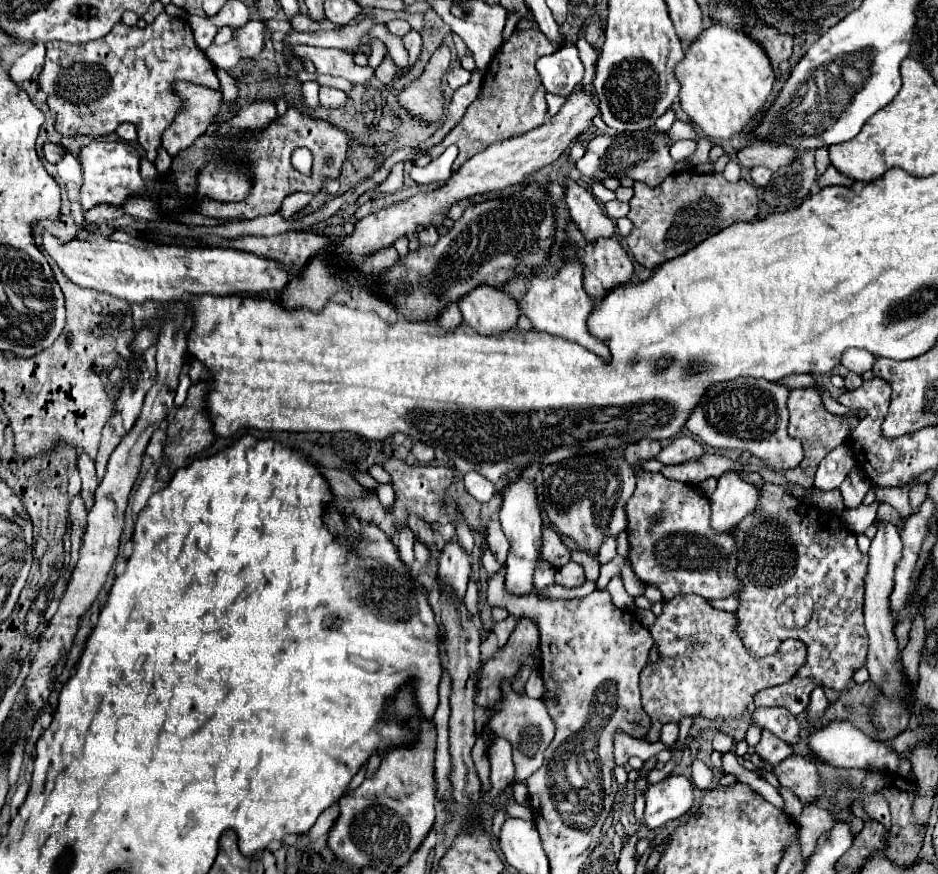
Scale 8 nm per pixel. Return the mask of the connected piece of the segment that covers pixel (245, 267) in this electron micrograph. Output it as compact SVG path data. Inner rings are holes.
M44 233L42 249L50 255L64 275L88 289L96 289L118 299L144 303L164 301L172 303L184 295L248 295L266 291L284 291L288 285L288 273L284 265L268 261L258 255L250 255L238 249L224 247L176 247L176 245L154 245L144 247L116 243L116 241L80 241L74 239L68 245L58 243L50 233Z

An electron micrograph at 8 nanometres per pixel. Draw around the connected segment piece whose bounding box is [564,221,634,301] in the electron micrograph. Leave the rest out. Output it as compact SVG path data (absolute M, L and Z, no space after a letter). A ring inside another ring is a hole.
M570 221L568 229L566 229L564 253L566 253L566 261L572 261L572 259L582 261L582 265L584 265L584 289L596 301L600 301L608 291L612 291L612 287L620 287L620 285L630 283L630 279L634 275L634 265L616 239L598 239L594 245L590 245L584 241L584 237L578 231L574 221Z

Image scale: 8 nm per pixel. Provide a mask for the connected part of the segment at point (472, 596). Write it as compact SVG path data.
M470 579L470 585L468 585L464 603L466 603L468 613L470 613L472 617L476 617L476 615L478 615L478 591L476 591L476 581L472 581L472 579Z

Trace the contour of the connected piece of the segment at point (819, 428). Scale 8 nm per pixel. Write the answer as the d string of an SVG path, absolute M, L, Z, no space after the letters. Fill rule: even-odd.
M806 387L806 389L794 389L788 397L788 411L790 411L790 423L788 423L788 433L796 439L800 439L804 443L804 453L806 453L806 459L796 467L796 469L790 469L790 471L784 471L782 475L790 481L790 483L796 483L804 489L810 489L812 483L814 483L814 473L816 473L816 467L818 463L832 451L836 449L838 445L844 443L846 435L848 435L848 423L844 421L844 417L856 417L856 415L832 415L830 411L826 411L824 403L822 403L822 393L820 393L820 387Z

